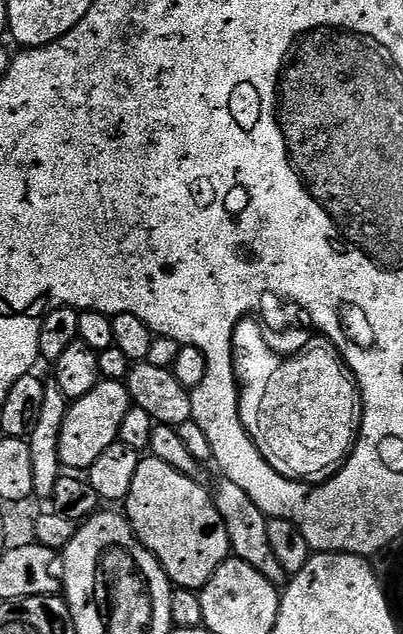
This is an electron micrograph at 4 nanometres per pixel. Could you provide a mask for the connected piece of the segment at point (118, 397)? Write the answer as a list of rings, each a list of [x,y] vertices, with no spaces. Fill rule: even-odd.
[[[99,381],[84,397],[73,400],[67,406],[64,425],[60,429],[60,461],[63,468],[88,469],[108,445],[112,445],[118,438],[120,423],[130,412],[132,400],[125,382]]]

